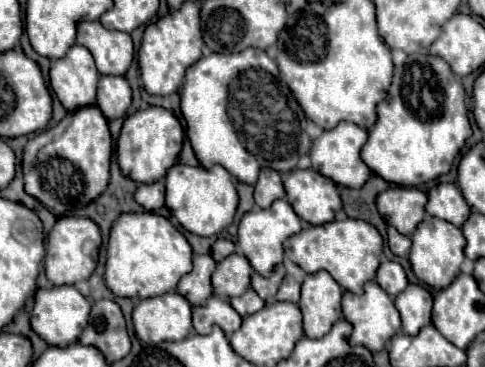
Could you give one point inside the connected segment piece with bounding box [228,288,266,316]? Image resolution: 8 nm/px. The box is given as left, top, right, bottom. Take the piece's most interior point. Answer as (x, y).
(249, 302)

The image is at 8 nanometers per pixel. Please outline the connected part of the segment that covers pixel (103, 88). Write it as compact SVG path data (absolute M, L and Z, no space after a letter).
M102 76L98 84L98 108L108 120L122 118L132 102L132 90L124 76Z

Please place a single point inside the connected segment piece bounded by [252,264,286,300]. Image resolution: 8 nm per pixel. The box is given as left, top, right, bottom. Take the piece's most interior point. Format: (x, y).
(266, 287)

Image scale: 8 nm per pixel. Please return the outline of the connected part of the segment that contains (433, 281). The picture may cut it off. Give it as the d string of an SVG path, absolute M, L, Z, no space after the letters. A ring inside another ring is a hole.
M426 214L426 218L418 224L416 232L412 234L410 264L414 274L418 276L418 280L422 280L432 288L446 288L460 272L460 264L464 260L464 246L466 246L466 240L460 228L456 228L446 220Z

